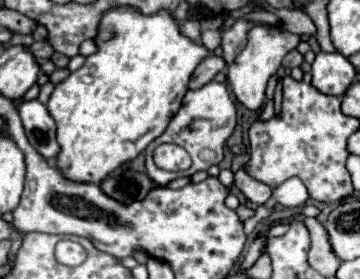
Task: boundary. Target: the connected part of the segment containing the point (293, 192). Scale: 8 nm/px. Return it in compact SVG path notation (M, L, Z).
M293 176L293 178L285 180L281 186L273 188L271 200L273 200L275 204L279 204L279 206L299 208L299 206L303 206L303 204L309 200L309 194L307 194L307 188L305 188L305 184L301 182L301 178Z

